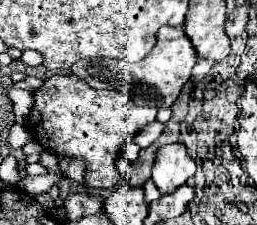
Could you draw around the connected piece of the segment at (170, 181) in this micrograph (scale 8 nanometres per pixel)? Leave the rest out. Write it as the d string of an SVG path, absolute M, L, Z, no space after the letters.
M173 142L165 144L157 150L157 158L153 164L153 182L167 194L187 182L195 174L195 160L187 154L185 144Z

